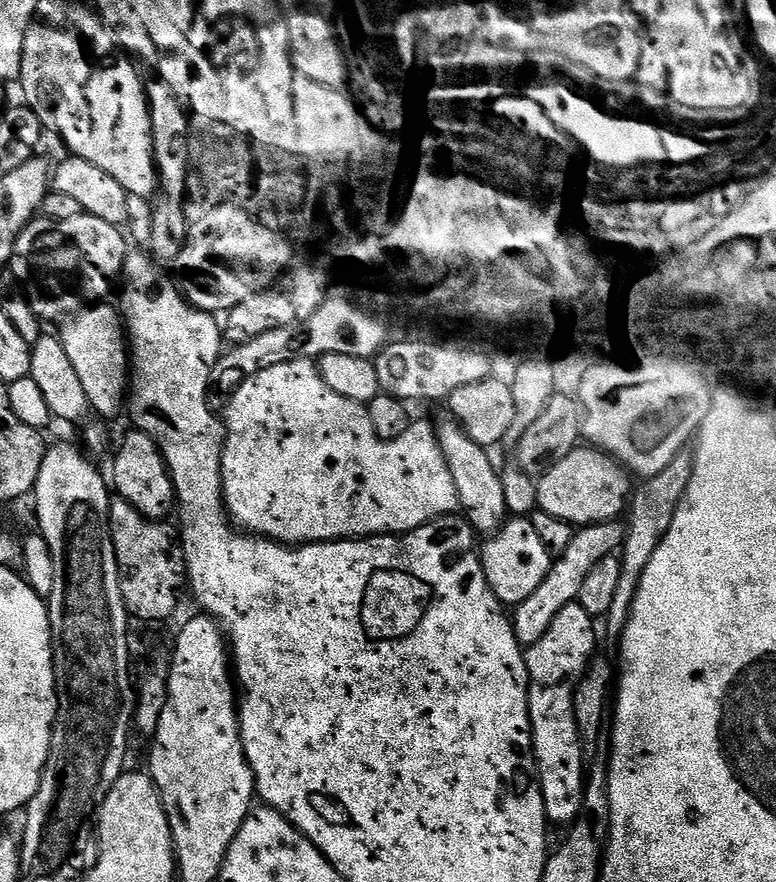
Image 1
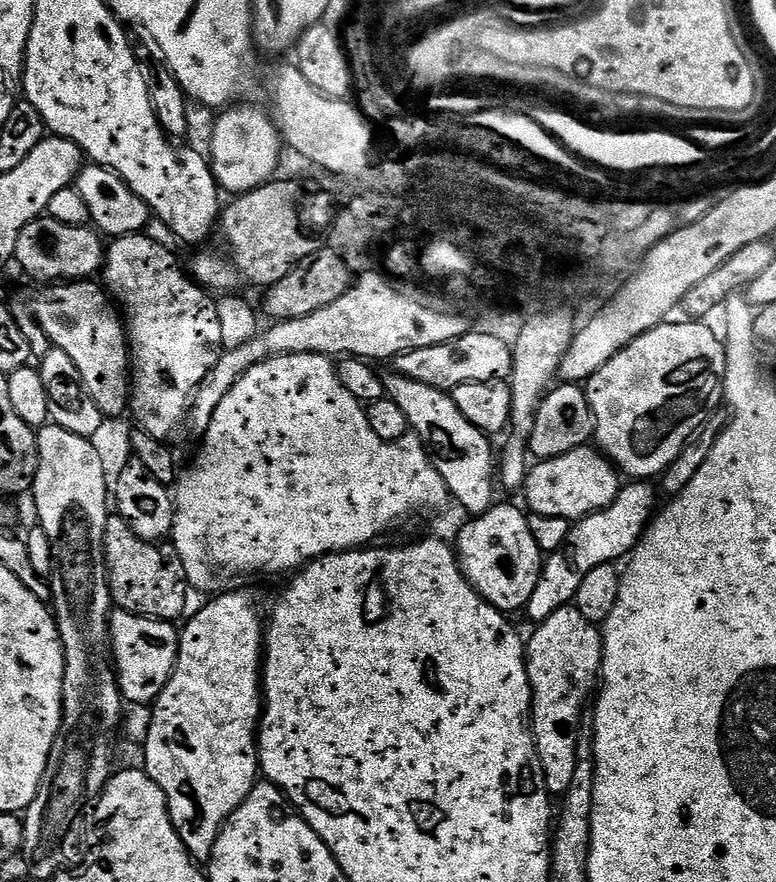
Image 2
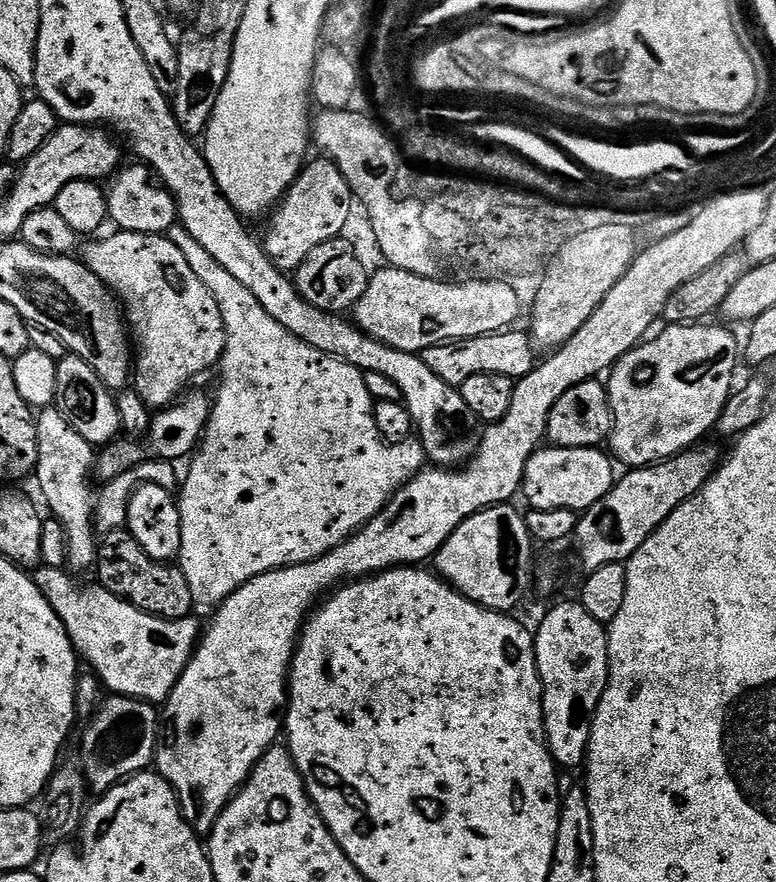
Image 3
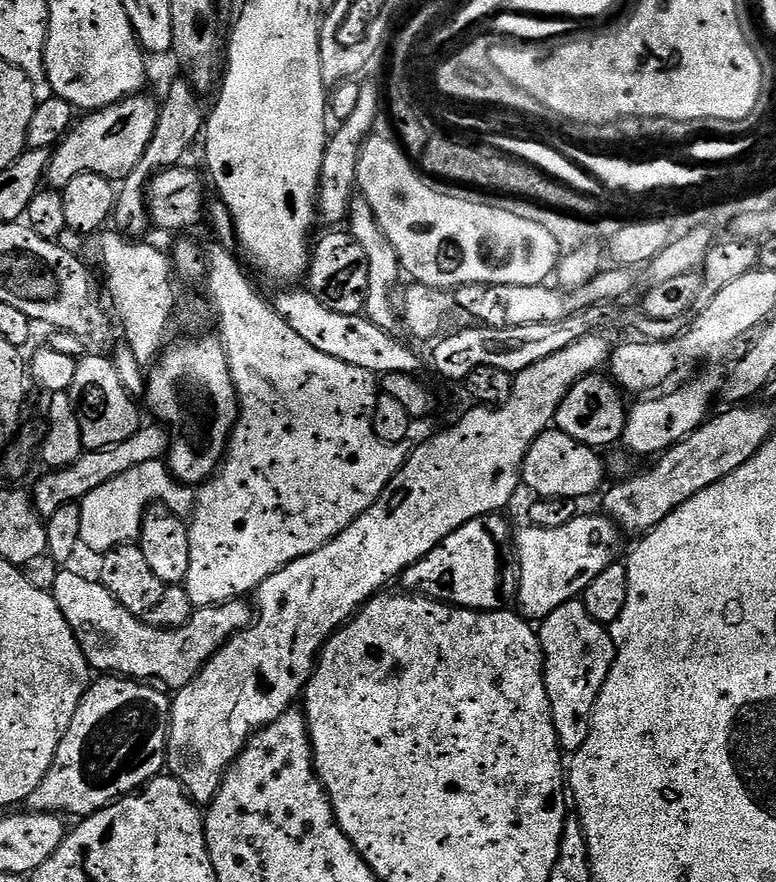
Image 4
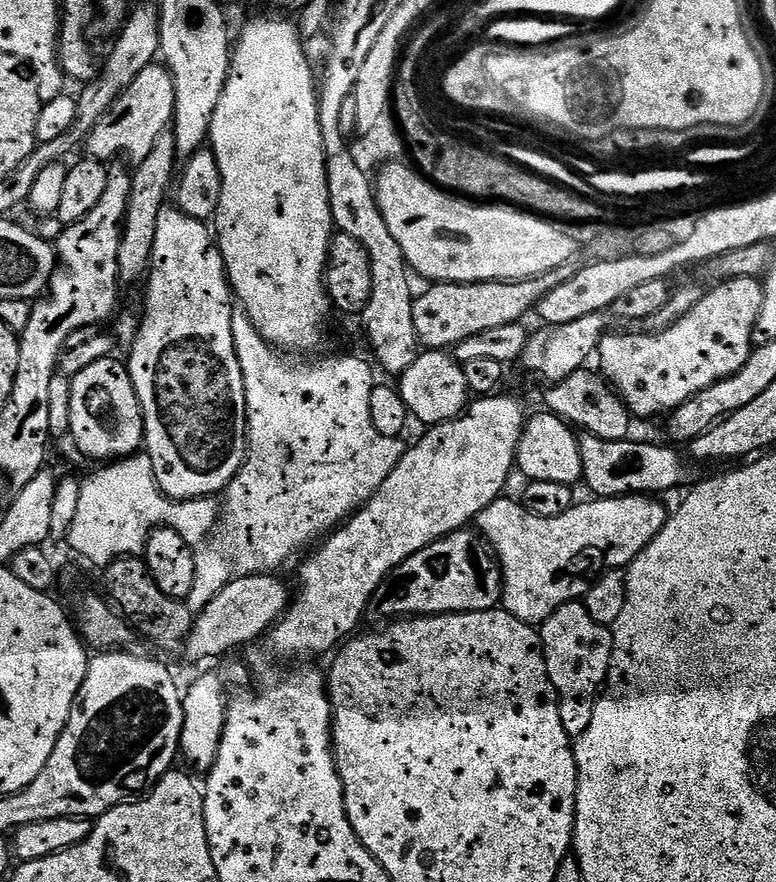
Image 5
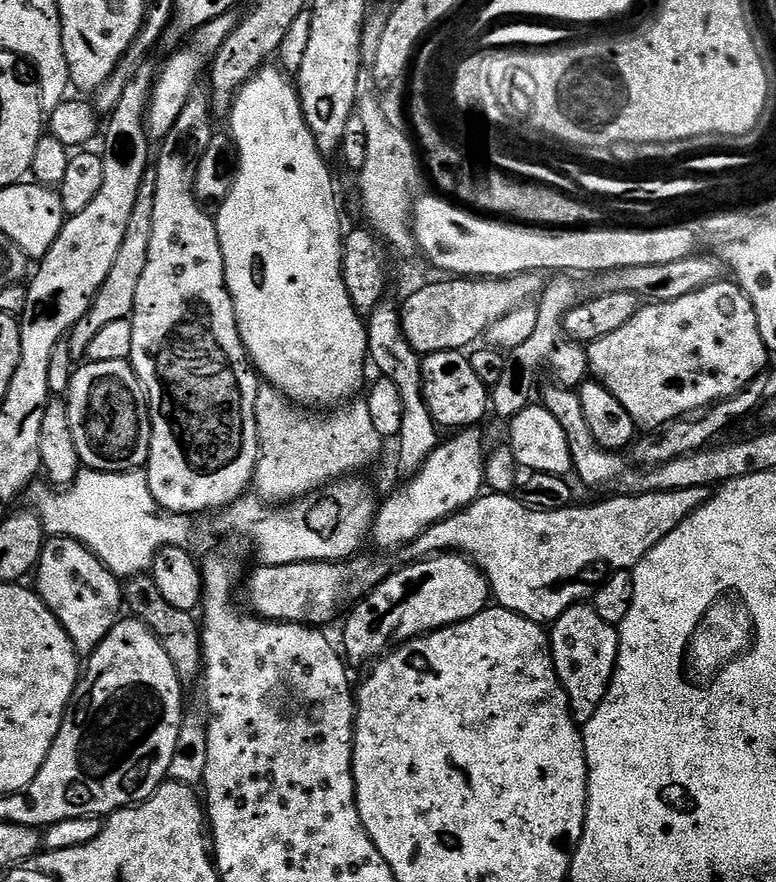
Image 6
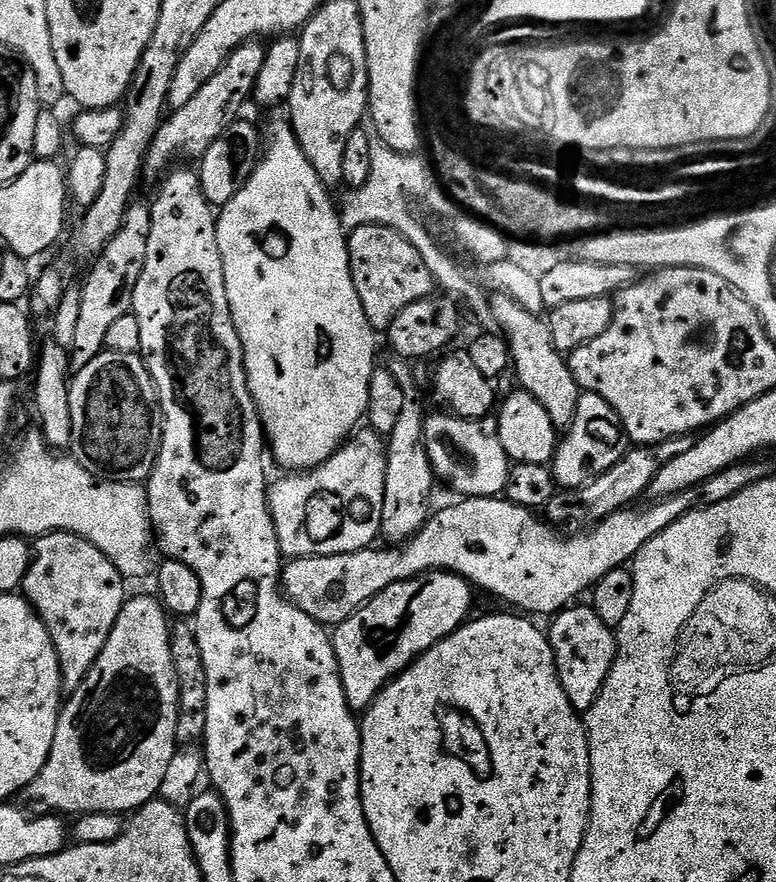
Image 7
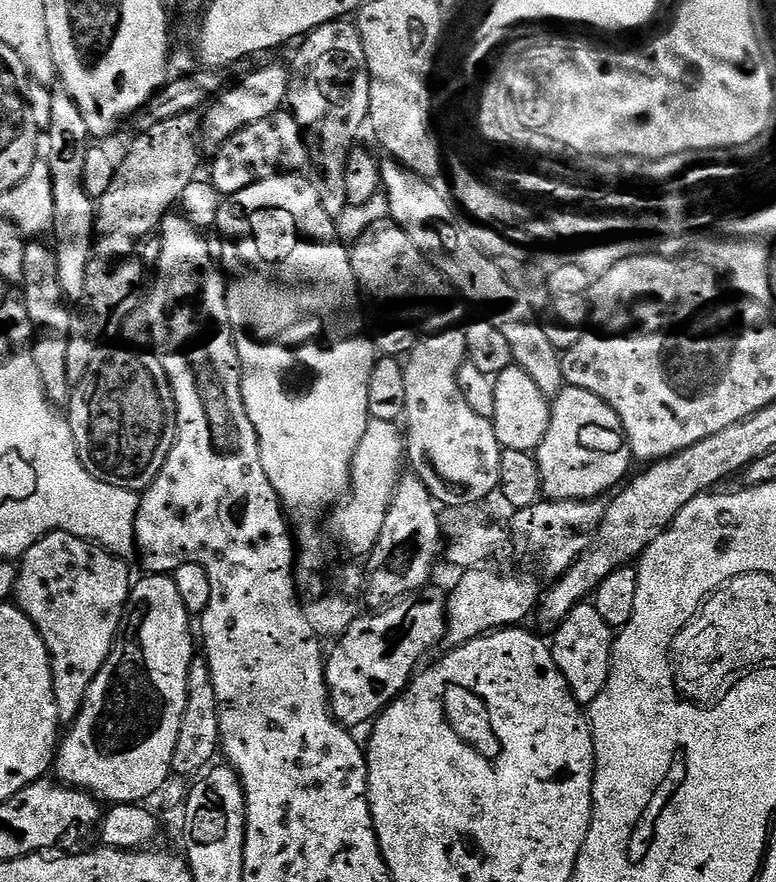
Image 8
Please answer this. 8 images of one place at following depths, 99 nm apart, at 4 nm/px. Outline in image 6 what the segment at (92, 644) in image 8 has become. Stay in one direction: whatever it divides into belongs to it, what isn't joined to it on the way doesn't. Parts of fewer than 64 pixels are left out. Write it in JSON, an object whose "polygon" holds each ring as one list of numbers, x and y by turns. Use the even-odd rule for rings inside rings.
{"polygon":[[48,536,45,539,40,563,36,565,34,573,35,580,35,591,40,593,42,602,46,602,46,606,56,615,58,622,62,622,66,634,74,642,76,651,81,657,91,656,95,648,102,642,102,638,106,638,106,634,110,634,110,630,115,626,117,620,121,619,122,605,124,604,121,577,115,576,86,545,74,538]]}

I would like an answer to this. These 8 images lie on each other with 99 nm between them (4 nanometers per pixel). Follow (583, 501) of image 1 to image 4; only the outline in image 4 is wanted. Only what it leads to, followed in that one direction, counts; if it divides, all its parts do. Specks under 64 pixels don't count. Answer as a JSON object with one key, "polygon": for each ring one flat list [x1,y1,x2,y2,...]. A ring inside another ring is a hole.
{"polygon":[[559,430,543,432,530,446,524,459,522,484,525,489,536,492,537,497,566,498,577,502,591,492,601,491,600,483,606,480,606,464,601,453,588,448,582,442,570,438]]}

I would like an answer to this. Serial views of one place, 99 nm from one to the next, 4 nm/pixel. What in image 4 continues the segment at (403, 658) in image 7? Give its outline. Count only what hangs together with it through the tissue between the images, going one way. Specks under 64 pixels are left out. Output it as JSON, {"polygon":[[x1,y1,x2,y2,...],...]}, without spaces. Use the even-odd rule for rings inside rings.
{"polygon":[[500,514,479,516,466,526,454,530,430,554,414,562,398,578,408,594,431,596,457,608,470,608,473,612,498,612,517,599,520,573,516,563,513,529,508,529]]}

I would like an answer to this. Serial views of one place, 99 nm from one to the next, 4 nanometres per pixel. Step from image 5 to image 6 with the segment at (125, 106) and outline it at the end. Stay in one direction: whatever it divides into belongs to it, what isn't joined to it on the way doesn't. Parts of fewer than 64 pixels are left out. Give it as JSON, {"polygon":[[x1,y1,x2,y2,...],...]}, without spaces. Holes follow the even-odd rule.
{"polygon":[[229,14,214,18,206,26,198,30,198,44,192,44,189,48,180,46,175,49,176,52,163,65,159,65,156,74,156,85,152,87,152,101,148,107,148,135,153,141,163,141,170,130,174,130,174,122,186,110,186,102,190,102,193,92,197,91,200,75,205,75,208,64,208,57,211,57,226,42,226,38,232,33,232,28,236,25,237,17]]}

